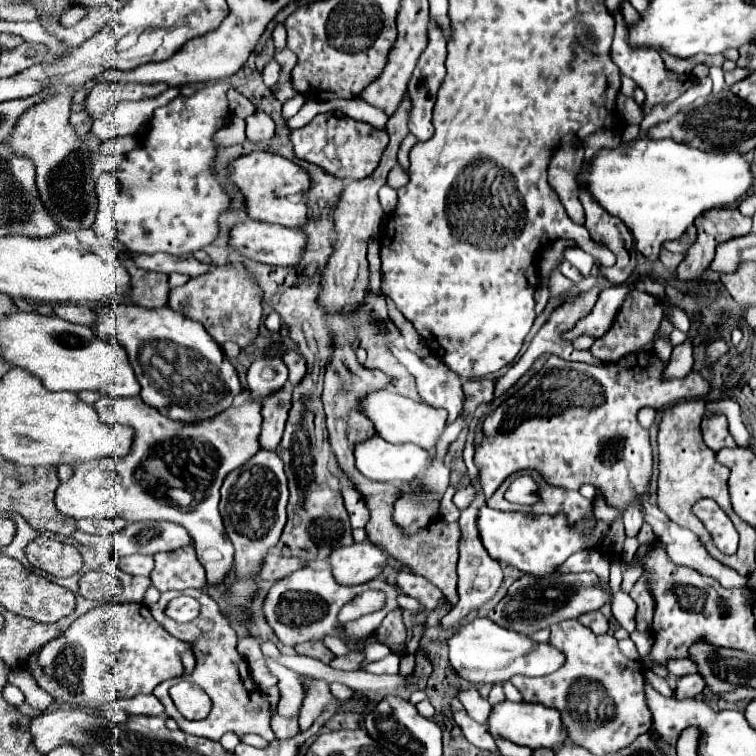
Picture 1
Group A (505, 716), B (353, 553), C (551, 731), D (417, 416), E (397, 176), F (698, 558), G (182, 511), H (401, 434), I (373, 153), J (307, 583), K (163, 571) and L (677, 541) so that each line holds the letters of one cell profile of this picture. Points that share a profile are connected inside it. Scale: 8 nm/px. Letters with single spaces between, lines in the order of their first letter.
A C
B
D H
E
F L
G
I
J
K

